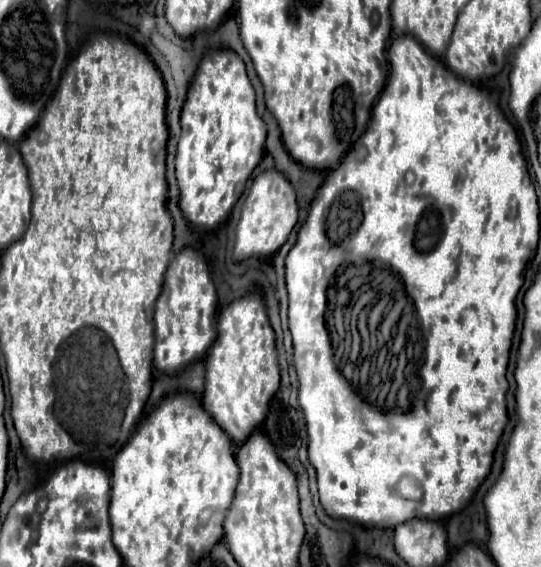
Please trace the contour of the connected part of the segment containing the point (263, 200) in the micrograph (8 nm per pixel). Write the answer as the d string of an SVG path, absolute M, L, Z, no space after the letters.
M279 170L261 172L243 202L241 220L237 226L237 244L235 244L235 260L243 260L247 256L269 256L277 252L293 226L297 224L297 198L291 180Z

